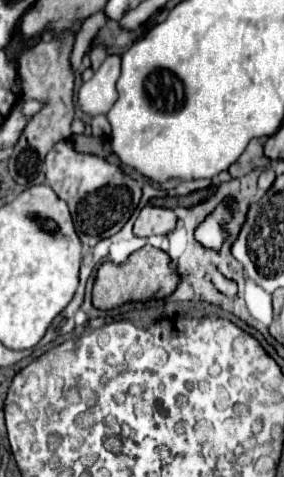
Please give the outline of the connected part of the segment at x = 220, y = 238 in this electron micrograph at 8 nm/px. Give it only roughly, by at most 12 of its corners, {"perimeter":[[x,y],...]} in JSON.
{"perimeter":[[225,197],[197,227],[203,249],[221,251],[233,219],[233,197]]}

